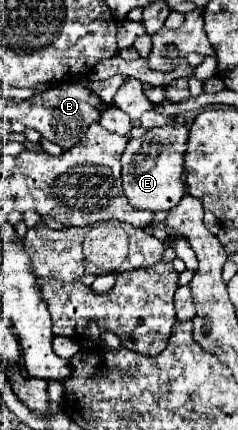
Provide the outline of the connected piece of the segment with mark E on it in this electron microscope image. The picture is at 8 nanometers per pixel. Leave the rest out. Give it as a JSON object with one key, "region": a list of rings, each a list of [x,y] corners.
{"region":[[[177,116],[173,126],[159,126],[145,130],[141,138],[131,138],[121,158],[123,164],[123,190],[129,204],[141,210],[171,210],[185,196],[185,146],[189,138],[187,120]]]}

